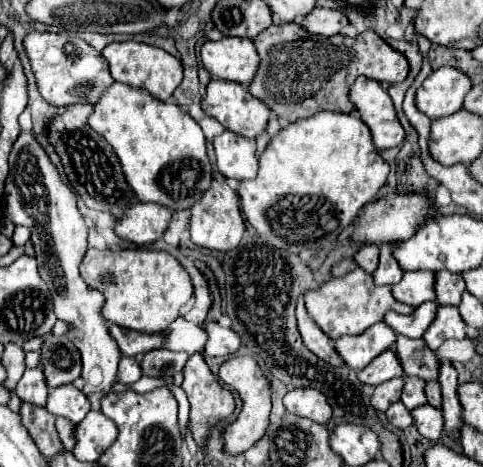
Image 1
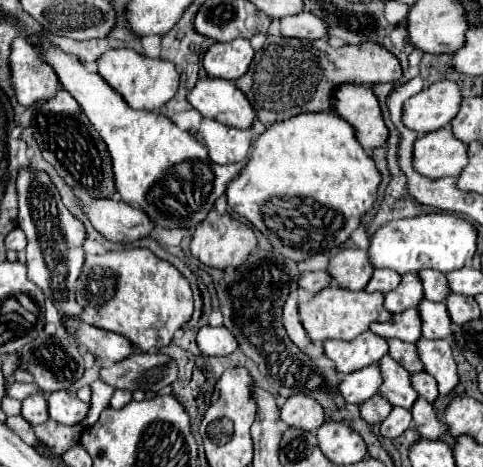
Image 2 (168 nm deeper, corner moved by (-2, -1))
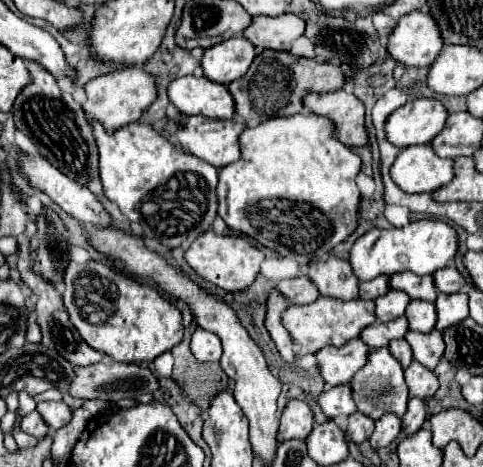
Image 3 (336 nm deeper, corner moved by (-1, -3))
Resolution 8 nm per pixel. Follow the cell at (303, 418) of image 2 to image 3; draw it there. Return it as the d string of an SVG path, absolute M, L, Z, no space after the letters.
M292 399L280 417L280 427L276 433L276 439L290 441L290 439L306 439L314 427L314 415L312 409L298 399Z

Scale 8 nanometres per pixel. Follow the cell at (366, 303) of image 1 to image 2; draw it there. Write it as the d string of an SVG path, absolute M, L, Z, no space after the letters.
M329 285L321 293L317 293L311 301L299 303L299 315L305 331L309 337L317 341L327 341L327 339L353 339L357 335L353 333L365 333L373 321L389 321L393 313L389 313L383 305L383 295L377 293L367 293L363 291L351 291L339 285Z

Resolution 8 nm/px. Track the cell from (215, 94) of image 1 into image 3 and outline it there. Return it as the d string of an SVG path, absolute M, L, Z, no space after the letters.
M178 77L168 85L170 103L188 115L204 115L210 119L232 119L234 103L228 89L204 77Z

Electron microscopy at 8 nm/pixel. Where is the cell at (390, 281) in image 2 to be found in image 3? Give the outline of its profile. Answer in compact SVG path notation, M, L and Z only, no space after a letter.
M380 275L380 277L376 277L376 279L372 279L372 281L366 281L366 283L360 283L360 299L376 299L376 297L380 297L380 295L384 295L386 291L388 291L390 287L388 287L388 277L386 275Z

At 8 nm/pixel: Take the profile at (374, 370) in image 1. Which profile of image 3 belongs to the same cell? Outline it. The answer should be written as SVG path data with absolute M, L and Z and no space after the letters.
M338 385L338 387L332 387L328 391L322 391L318 395L318 405L320 405L322 413L328 419L336 419L340 415L348 417L348 415L352 415L356 411L350 385Z

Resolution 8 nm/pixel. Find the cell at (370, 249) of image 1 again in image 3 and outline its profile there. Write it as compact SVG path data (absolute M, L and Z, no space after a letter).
M330 257L328 261L318 261L308 265L308 279L318 287L320 295L338 299L358 297L358 279L352 275L348 261Z

